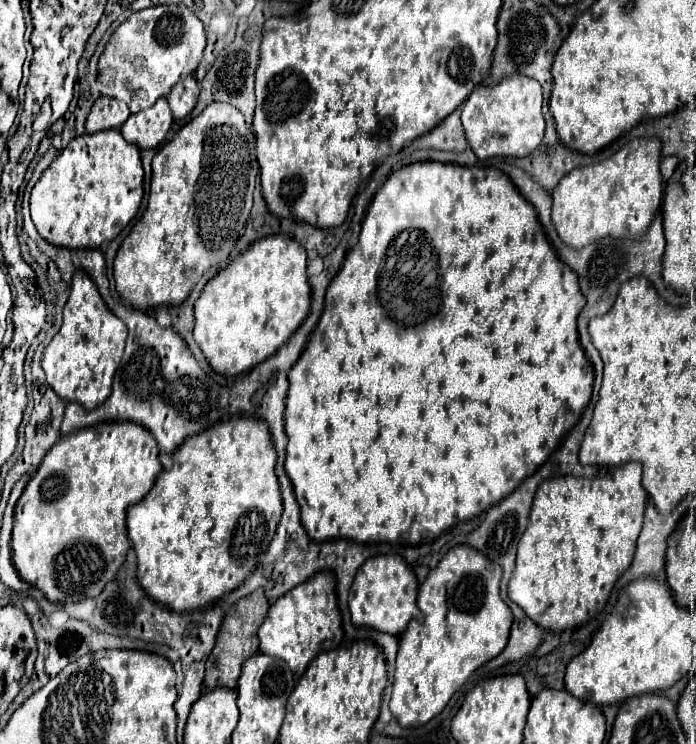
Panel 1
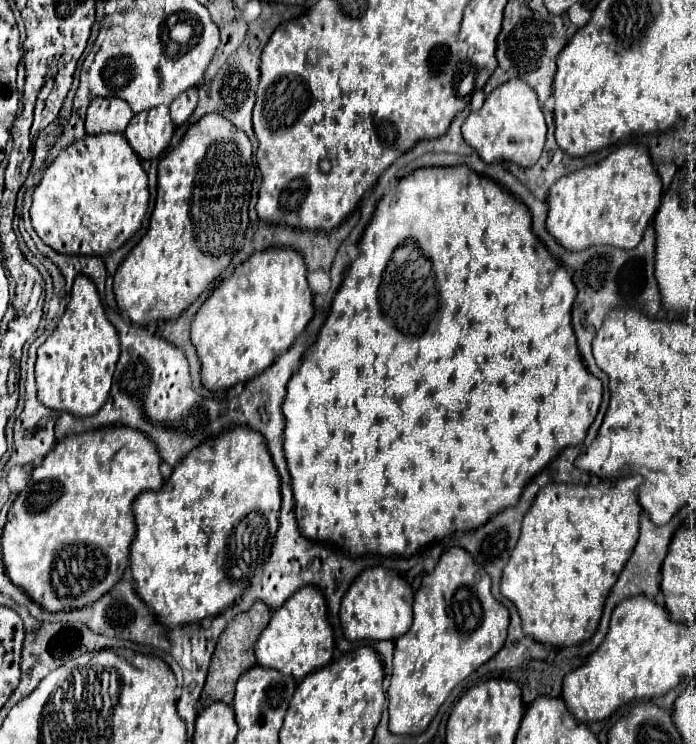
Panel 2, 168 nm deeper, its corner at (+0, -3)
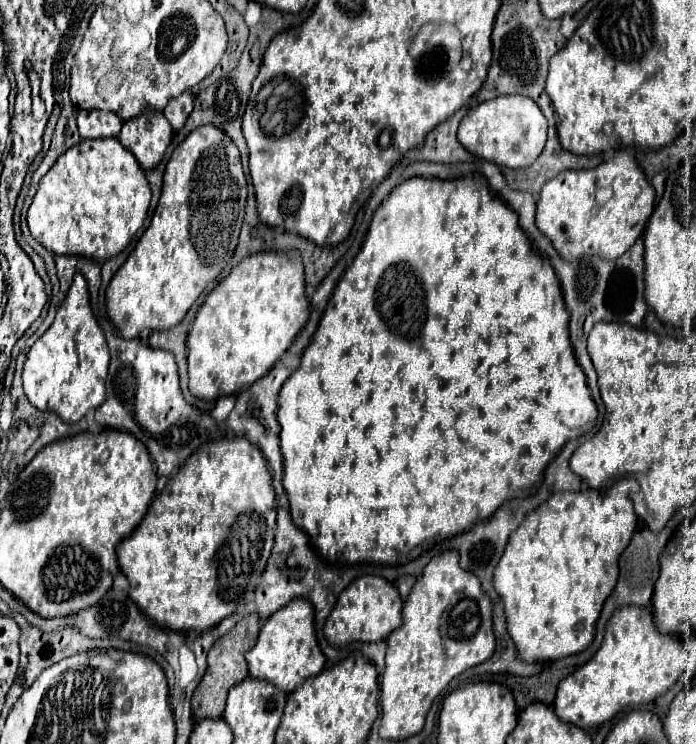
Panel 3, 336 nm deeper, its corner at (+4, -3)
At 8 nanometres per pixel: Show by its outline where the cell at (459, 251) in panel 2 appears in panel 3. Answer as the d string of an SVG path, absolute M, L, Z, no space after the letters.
M412 176L408 180L404 180L402 184L398 184L390 196L378 206L378 210L372 216L370 228L366 232L366 238L362 242L360 252L356 254L352 266L346 270L346 274L342 276L342 280L336 284L336 290L332 294L332 298L328 300L326 312L318 324L318 330L314 332L314 338L310 342L310 346L306 348L300 368L284 382L282 390L280 390L280 400L278 400L278 422L280 422L280 452L284 458L284 488L288 494L288 502L290 502L290 514L292 514L292 522L310 538L310 542L318 548L318 552L332 564L336 562L392 562L392 564L406 564L410 560L410 554L416 546L424 544L424 542L436 542L436 540L444 540L450 536L456 536L460 532L466 532L468 528L472 528L474 524L478 524L480 520L490 518L506 500L516 498L516 496L528 496L530 492L534 492L534 488L540 484L542 480L542 472L544 468L550 464L550 460L560 452L560 448L570 440L570 438L578 438L582 434L586 434L588 430L594 428L596 418L598 418L598 408L588 392L586 386L586 376L580 368L580 364L574 358L574 350L568 338L568 310L562 298L562 290L558 284L558 278L554 274L554 268L548 260L548 256L544 252L540 252L530 240L528 236L522 232L520 224L518 224L518 216L516 212L508 210L504 206L504 202L496 196L490 194L490 188L486 184L484 178L480 176L464 176L464 178L456 178L456 180L438 180L438 178L422 178L422 176Z

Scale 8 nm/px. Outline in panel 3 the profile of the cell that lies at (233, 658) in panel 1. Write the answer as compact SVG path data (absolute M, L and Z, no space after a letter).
M250 614L250 616L244 616L228 634L224 634L220 640L216 640L216 644L208 652L208 670L206 670L202 682L198 684L198 688L194 690L194 696L192 696L192 708L194 708L196 720L222 718L228 690L234 684L248 678L248 662L244 656L256 644L258 632L260 632L260 616Z

